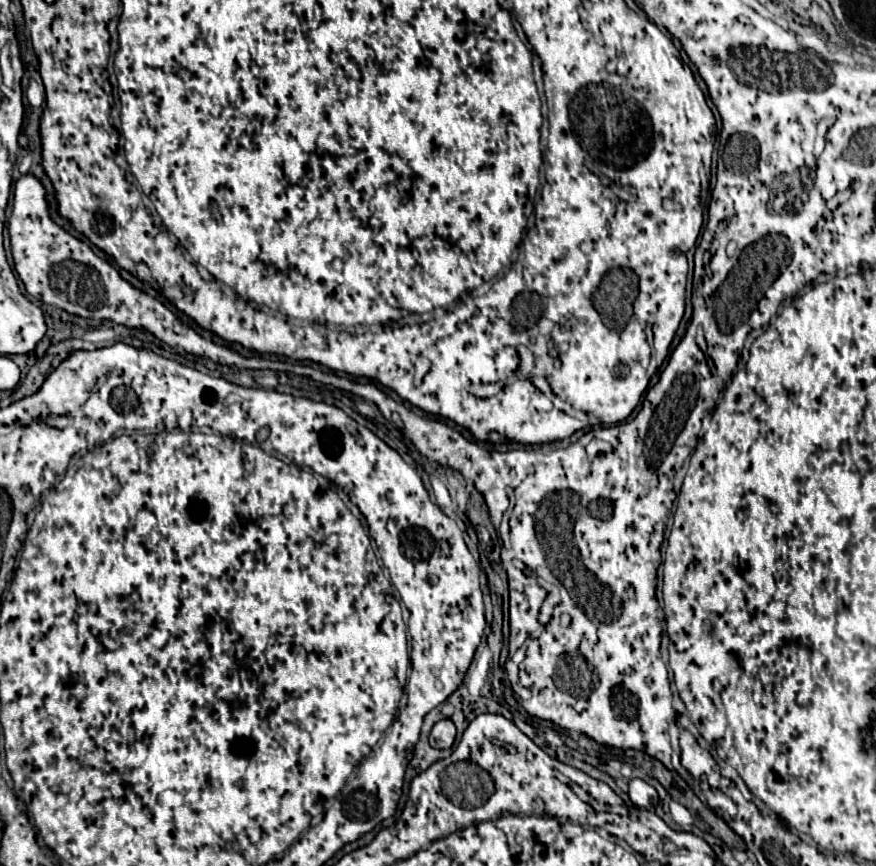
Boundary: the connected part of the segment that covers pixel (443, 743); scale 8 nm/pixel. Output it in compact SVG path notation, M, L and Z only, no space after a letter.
M441 719L439 723L433 725L431 735L429 735L429 743L435 749L449 749L455 741L455 725L451 719Z

